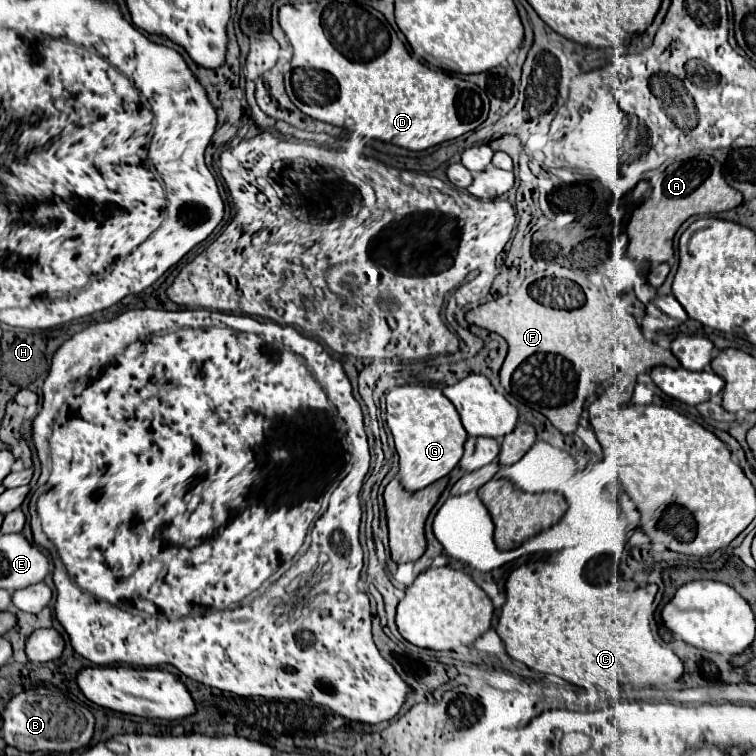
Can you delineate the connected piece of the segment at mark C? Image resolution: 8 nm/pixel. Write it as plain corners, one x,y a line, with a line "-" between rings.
564,549
556,565
548,565
546,561
540,563
540,567
518,567
510,573
506,581
506,603
502,605
496,625
496,633
504,641
506,653
538,673
558,675
560,679
584,689
588,685
606,687
610,683
620,687
626,683
634,687
646,687
678,681
684,673
682,661
674,655
674,651
654,641
648,625
648,617
654,615
652,603
658,587
650,585
650,589
616,593
612,585
592,585
592,581
584,577
588,569
596,569
596,561
580,561
580,553
572,557
572,553

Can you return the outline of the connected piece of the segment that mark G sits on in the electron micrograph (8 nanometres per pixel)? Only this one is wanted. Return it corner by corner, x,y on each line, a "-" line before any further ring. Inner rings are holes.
402,385
386,395
388,427
394,435
400,457
400,481
404,489
418,491
426,485
446,477
460,461
462,447
468,437
460,425
460,415
438,387

